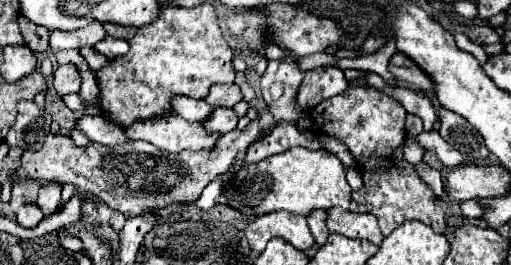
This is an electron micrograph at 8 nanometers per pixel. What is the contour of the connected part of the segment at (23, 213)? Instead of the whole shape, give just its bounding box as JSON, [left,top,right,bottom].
[16,203,44,229]

